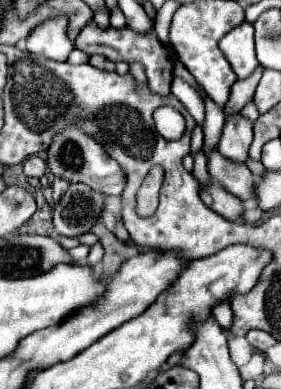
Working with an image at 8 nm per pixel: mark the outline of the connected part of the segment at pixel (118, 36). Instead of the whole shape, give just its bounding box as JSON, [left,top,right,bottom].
[75,23,171,95]

